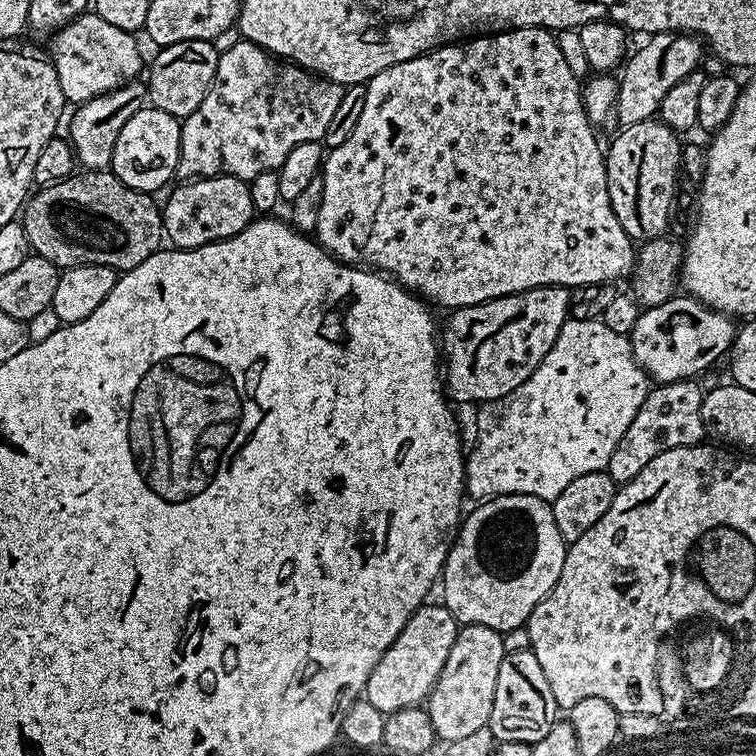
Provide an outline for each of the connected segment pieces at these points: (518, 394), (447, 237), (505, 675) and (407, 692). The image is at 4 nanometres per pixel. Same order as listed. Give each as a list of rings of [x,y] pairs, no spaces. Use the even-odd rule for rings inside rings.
[[[569,318],[565,320],[554,346],[550,346],[550,354],[546,354],[546,358],[542,358],[538,370],[534,370],[534,374],[530,374],[530,378],[526,378],[526,382],[522,382],[522,386],[518,386],[516,392],[499,402],[481,404],[475,409],[476,445],[470,448],[464,461],[464,486],[467,495],[471,499],[473,496],[473,501],[476,502],[483,502],[494,496],[505,496],[506,494],[530,494],[534,498],[542,498],[551,502],[554,522],[558,522],[558,530],[564,541],[571,542],[582,538],[582,534],[586,534],[586,530],[590,530],[590,526],[594,526],[594,522],[598,522],[598,518],[602,518],[602,514],[606,514],[606,510],[610,510],[610,502],[614,502],[618,485],[609,478],[605,469],[610,462],[610,454],[614,454],[614,446],[618,446],[618,442],[622,442],[622,434],[626,434],[626,426],[630,426],[630,422],[634,422],[634,414],[638,414],[649,391],[650,377],[634,358],[632,342],[627,335],[610,330],[600,318],[590,320]]]
[[[509,28],[507,32],[481,34],[475,38],[465,39],[463,42],[445,44],[443,48],[435,48],[433,52],[423,56],[415,56],[406,62],[398,62],[394,66],[382,70],[374,79],[369,80],[367,85],[366,106],[362,106],[362,115],[358,118],[358,126],[354,126],[350,138],[346,138],[346,142],[342,142],[342,146],[331,149],[324,157],[322,202],[318,206],[318,222],[316,223],[314,239],[317,244],[321,244],[337,260],[357,266],[367,266],[369,269],[391,274],[396,283],[404,285],[409,292],[415,292],[417,296],[428,302],[437,300],[442,307],[448,308],[447,310],[474,306],[487,300],[509,296],[515,292],[525,292],[531,288],[550,288],[555,286],[571,290],[585,286],[604,286],[607,280],[616,280],[619,276],[624,275],[624,277],[627,277],[635,269],[638,248],[633,239],[628,236],[626,230],[622,228],[618,218],[614,216],[614,209],[610,204],[610,195],[607,189],[605,149],[602,147],[602,144],[600,148],[599,142],[596,141],[597,129],[588,120],[588,115],[584,109],[584,94],[581,81],[574,74],[574,70],[570,70],[570,66],[566,66],[566,58],[562,58],[562,50],[558,50],[556,37],[549,29]]]
[[[532,651],[505,652],[502,666],[498,666],[498,682],[494,685],[494,706],[490,710],[488,728],[500,744],[526,742],[534,745],[550,733],[558,721],[554,690],[546,682],[546,674]]]
[[[443,603],[421,604],[390,650],[378,660],[378,666],[374,666],[364,687],[363,699],[368,700],[374,710],[385,714],[423,705],[442,674],[442,666],[446,666],[446,658],[450,658],[450,646],[454,646],[457,631],[457,622]]]

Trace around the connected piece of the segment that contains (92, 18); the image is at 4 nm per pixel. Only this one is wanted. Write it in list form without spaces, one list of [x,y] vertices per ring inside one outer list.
[[[92,10],[76,16],[65,28],[59,28],[51,37],[50,63],[58,74],[65,101],[72,106],[84,104],[90,98],[133,83],[140,72],[140,48],[136,39],[133,33],[110,26],[106,18]]]

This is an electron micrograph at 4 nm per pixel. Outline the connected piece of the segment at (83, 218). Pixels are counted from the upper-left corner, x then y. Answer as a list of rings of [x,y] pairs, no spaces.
[[[84,170],[79,174],[33,191],[23,205],[22,223],[29,249],[35,255],[54,262],[61,270],[83,264],[105,264],[125,273],[138,266],[138,262],[146,262],[150,254],[161,251],[166,240],[162,208],[152,201],[155,199],[149,193],[126,186],[111,170]]]

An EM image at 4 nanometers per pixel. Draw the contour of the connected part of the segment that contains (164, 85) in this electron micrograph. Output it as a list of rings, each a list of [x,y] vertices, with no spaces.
[[[183,40],[163,45],[153,58],[152,69],[146,79],[146,96],[151,107],[177,118],[194,114],[194,110],[202,106],[202,98],[206,98],[218,70],[220,52],[216,47],[210,40]]]

